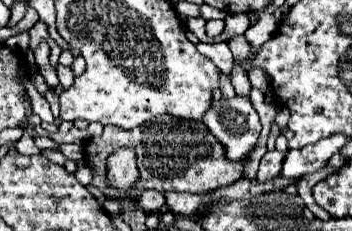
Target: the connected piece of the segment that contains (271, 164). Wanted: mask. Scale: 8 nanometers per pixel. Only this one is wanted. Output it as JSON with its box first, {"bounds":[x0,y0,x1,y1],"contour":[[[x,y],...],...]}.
{"bounds":[258,151,286,183],"contour":[[[266,151],[266,155],[260,161],[260,169],[258,169],[258,181],[260,183],[276,177],[282,171],[284,155],[286,153],[282,153],[282,151]]]}

